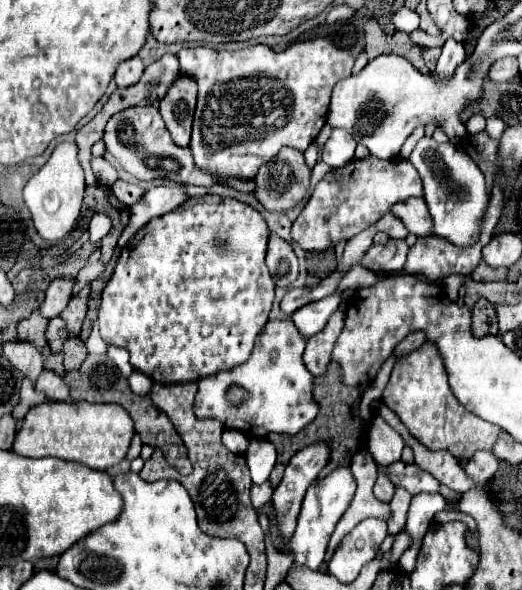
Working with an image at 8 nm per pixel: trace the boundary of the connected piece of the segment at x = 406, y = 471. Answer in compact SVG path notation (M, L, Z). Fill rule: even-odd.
M402 460L386 466L384 474L390 478L392 484L406 488L412 496L416 496L420 492L430 492L430 494L440 492L440 486L442 486L432 474L420 470L414 464L404 464Z

